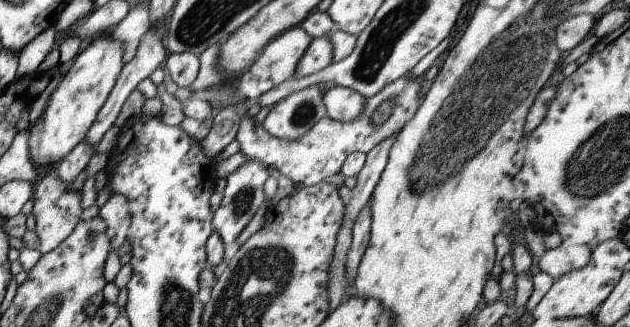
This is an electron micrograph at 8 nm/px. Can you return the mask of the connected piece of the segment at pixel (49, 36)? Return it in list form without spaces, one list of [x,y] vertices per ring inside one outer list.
[[[54,26],[43,30],[30,44],[24,46],[21,52],[16,54],[17,67],[16,78],[34,74],[38,64],[46,58],[46,54],[56,44],[56,28]]]

